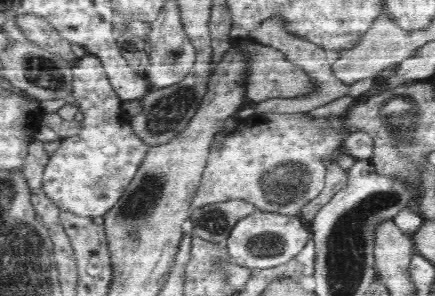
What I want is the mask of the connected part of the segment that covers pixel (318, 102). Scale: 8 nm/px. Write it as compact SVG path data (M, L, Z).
M272 16L270 20L260 24L260 27L256 27L249 32L248 39L252 42L263 44L264 46L275 48L280 52L283 52L286 58L297 64L300 67L309 70L312 83L314 83L314 90L306 96L296 96L296 98L271 98L263 100L262 102L255 103L255 114L266 114L266 112L280 112L286 114L292 114L294 112L306 113L314 108L318 108L336 98L341 96L353 96L358 97L364 95L368 90L374 87L374 77L364 78L364 80L357 80L352 84L346 84L340 80L340 77L334 75L331 65L331 56L329 52L324 52L324 49L304 38L298 38L298 36L292 35L286 28L286 20L283 16Z

